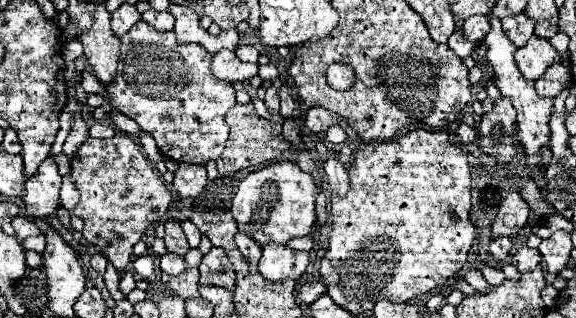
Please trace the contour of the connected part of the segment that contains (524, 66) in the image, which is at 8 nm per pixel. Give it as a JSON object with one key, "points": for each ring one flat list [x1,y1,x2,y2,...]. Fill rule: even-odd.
{"points":[[533,35,525,47,519,47,517,53,515,53,515,61,519,65,519,71,523,73,523,77,527,81,535,81,539,79,539,75,543,75,543,71,555,63,559,57,557,57,557,51,555,47,551,45,549,39,543,39,543,37,537,37]]}

